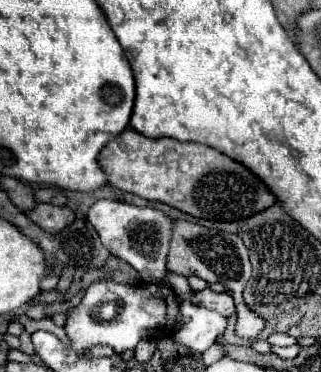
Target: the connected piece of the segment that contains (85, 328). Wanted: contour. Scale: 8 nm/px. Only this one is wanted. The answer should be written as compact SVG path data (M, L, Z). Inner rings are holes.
M114 280L94 282L86 290L82 302L68 310L68 322L64 326L74 350L78 354L84 352L84 348L92 348L96 344L108 344L116 350L116 354L122 354L124 350L134 350L136 344L144 338L156 338L158 334L170 334L176 322L180 310L180 302L176 300L176 294L166 284L120 284ZM114 302L118 306L118 316L110 322L94 318L94 310L100 304Z

